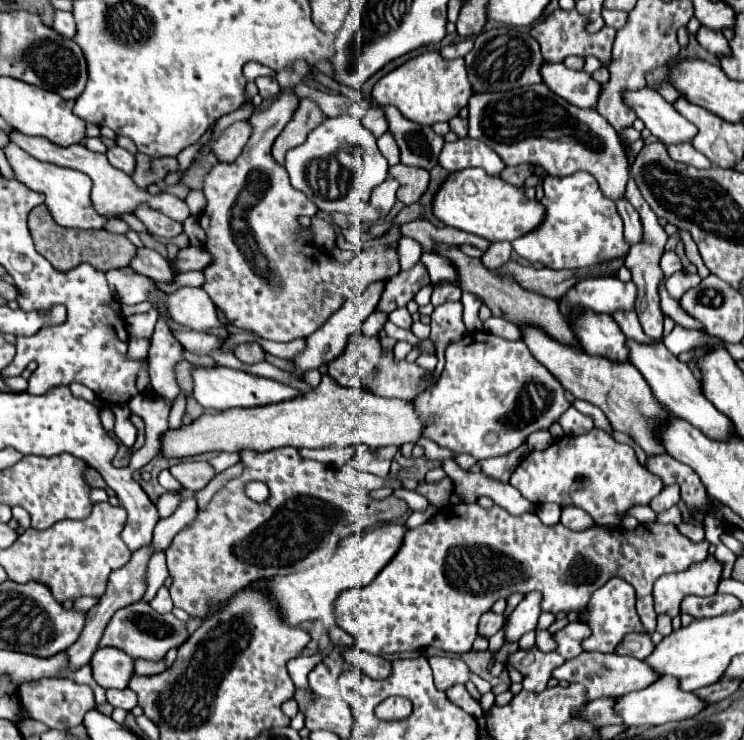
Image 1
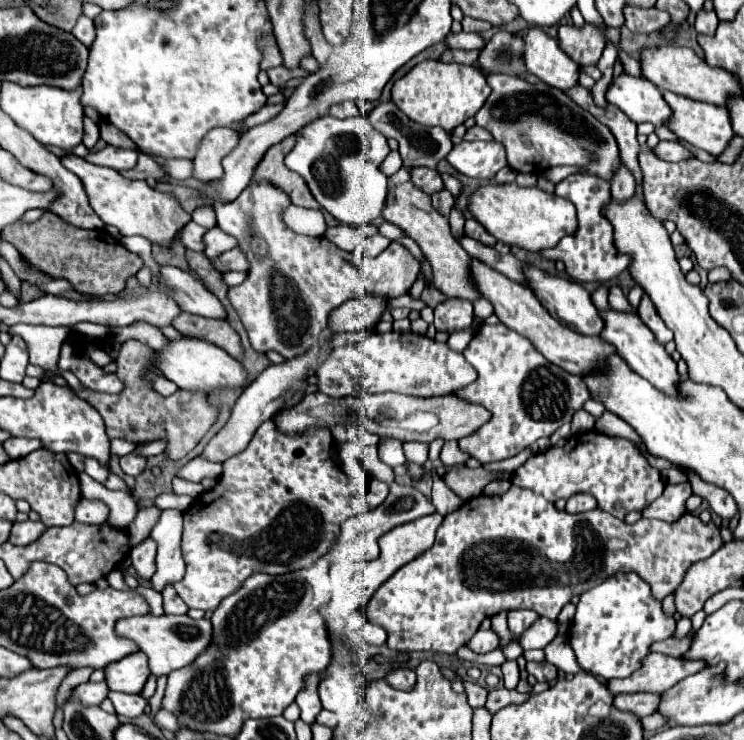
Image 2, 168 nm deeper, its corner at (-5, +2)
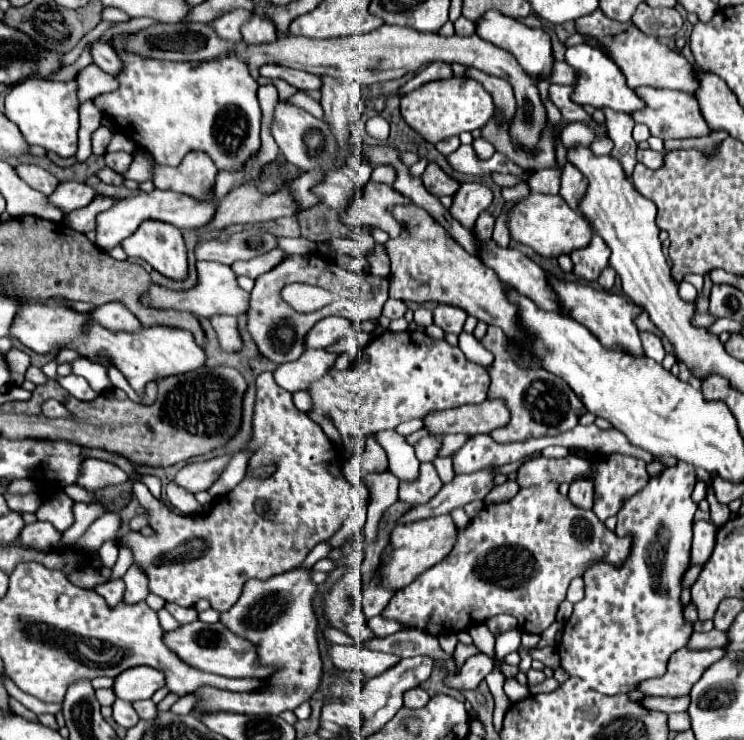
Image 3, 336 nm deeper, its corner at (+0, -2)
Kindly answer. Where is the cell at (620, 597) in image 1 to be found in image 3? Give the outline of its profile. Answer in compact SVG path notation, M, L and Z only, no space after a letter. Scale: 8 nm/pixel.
M673 465L665 467L657 477L651 477L649 483L623 501L617 513L617 529L619 537L631 535L633 547L631 557L623 561L623 565L605 565L595 563L583 575L585 579L585 597L583 601L575 603L575 611L567 621L569 629L563 629L563 637L557 645L557 653L561 657L561 667L573 675L583 679L591 689L603 695L617 695L617 693L631 693L637 691L639 683L661 677L667 671L667 661L671 653L685 647L693 625L685 621L681 609L681 581L685 571L689 569L689 553L691 553L691 525L693 515L697 511L697 503L691 499L695 487L695 471L689 465Z

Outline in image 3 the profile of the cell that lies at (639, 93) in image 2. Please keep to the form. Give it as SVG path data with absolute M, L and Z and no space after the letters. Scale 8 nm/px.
M575 45L575 47L567 49L565 61L569 67L575 69L575 75L577 75L577 81L575 81L573 93L571 93L571 99L577 105L593 105L599 109L609 107L609 109L623 111L623 113L633 113L637 109L643 109L643 101L635 95L633 89L627 87L625 77L619 71L619 67L599 49L593 49L589 45Z

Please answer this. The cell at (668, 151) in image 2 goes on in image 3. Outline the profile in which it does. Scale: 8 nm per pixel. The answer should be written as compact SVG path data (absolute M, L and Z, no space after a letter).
M637 149L637 161L649 169L659 169L663 163L663 153L657 153L653 149Z

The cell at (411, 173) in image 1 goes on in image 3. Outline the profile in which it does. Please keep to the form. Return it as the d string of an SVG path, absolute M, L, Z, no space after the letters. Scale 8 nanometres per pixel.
M429 163L427 171L423 173L423 183L427 185L427 191L437 195L437 197L443 197L443 195L453 195L457 193L459 189L459 181L451 179L437 163Z

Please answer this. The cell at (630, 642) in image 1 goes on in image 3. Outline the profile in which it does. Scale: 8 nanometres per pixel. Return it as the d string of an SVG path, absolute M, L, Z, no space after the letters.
M709 631L709 633L693 633L687 649L713 649L713 647L727 647L727 633L723 631Z

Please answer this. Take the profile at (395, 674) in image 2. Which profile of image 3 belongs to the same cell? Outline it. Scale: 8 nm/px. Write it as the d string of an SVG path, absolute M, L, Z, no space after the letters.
M415 687L415 689L409 689L405 695L403 695L403 701L405 701L405 707L409 709L421 709L427 705L431 697L421 689L421 687Z

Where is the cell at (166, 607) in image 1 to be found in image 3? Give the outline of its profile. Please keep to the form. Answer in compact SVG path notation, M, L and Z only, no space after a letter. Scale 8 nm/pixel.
M167 603L165 609L179 621L179 623L193 623L197 619L195 607L179 607L175 603Z

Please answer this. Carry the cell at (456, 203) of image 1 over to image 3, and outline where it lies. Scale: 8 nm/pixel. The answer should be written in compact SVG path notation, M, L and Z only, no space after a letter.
M531 193L511 209L509 229L511 229L511 239L529 245L531 249L535 249L539 255L545 257L559 257L563 253L583 249L589 245L595 233L591 229L591 223L583 217L583 213L571 209L561 195L543 195L543 193Z

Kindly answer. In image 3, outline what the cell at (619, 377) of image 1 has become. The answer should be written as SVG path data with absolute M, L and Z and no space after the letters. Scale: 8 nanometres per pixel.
M395 205L389 209L393 217L401 223L401 235L397 239L385 241L385 253L389 261L393 263L393 273L389 275L389 297L401 299L401 301L437 301L437 303L447 303L453 307L463 309L467 315L487 323L487 325L497 325L509 335L517 335L517 309L507 301L507 285L499 281L493 269L485 267L479 257L469 255L455 239L449 237L449 233L433 221L433 217L423 209L417 209L417 205Z

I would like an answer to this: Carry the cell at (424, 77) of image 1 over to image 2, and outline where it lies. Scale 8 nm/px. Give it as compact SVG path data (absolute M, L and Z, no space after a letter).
M422 61L410 69L402 79L392 87L392 101L416 123L428 127L442 127L452 131L462 125L468 117L474 117L478 109L490 95L486 75L478 67L468 67L460 63L442 63L442 61Z

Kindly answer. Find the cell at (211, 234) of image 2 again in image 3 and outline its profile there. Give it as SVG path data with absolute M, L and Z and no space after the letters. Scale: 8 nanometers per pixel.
M199 261L197 273L199 273L199 283L195 289L191 289L191 291L169 291L165 287L151 285L151 289L143 297L143 301L155 309L177 309L177 311L189 311L193 315L203 315L203 317L213 317L213 315L237 317L237 315L247 313L251 295L237 285L237 277L227 265L221 265L215 261Z

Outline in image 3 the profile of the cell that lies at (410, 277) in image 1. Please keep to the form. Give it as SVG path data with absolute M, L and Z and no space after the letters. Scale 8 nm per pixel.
M327 317L327 319L319 321L311 329L311 333L307 333L305 347L307 349L327 349L337 339L345 337L351 331L353 331L353 323L351 321L347 321L343 317Z

